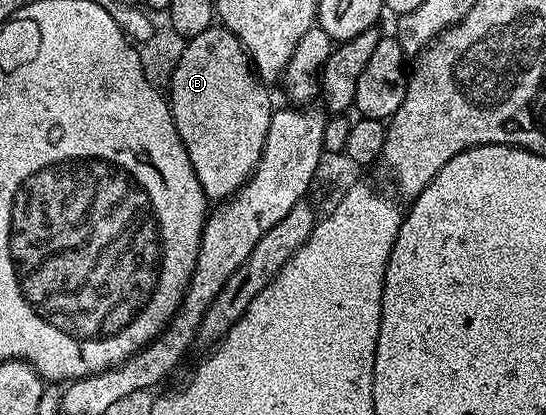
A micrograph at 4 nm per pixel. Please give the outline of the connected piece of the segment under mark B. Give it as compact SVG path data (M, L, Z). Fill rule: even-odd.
M214 27L184 42L181 58L176 58L167 84L167 100L179 139L191 159L191 167L199 179L206 198L220 203L242 189L255 171L263 155L263 143L267 143L267 127L271 127L271 115L275 108L269 102L266 82L257 75L249 54L239 43L237 36L227 28Z

